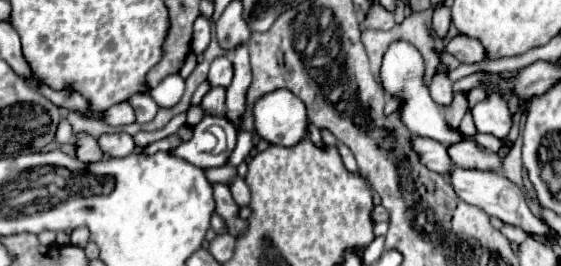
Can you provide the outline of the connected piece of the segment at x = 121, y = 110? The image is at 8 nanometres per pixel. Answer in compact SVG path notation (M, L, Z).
M122 102L118 106L112 106L110 110L106 110L106 118L104 122L110 126L120 126L120 124L132 124L136 120L134 108L128 102Z

